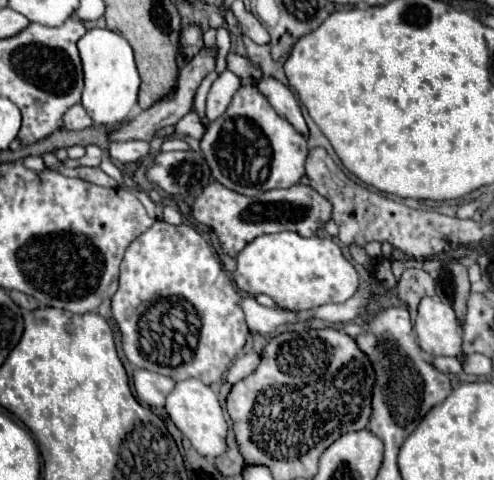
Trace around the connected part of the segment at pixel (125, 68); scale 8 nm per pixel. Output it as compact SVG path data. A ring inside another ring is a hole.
M92 28L78 40L78 50L84 70L82 106L86 108L88 116L94 120L96 126L104 128L126 120L132 108L138 104L140 88L140 76L130 44L118 32L112 32L108 28Z

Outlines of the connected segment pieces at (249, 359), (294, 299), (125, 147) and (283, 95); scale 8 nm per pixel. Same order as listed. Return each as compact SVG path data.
M256 352L244 354L244 356L240 356L240 358L230 366L226 380L228 380L230 384L236 384L236 382L240 382L242 378L250 376L250 374L258 368L258 364L260 364L260 354L256 354Z
M278 232L278 234L264 234L254 238L238 256L236 256L238 268L234 272L236 286L246 294L266 294L270 296L278 306L300 312L306 308L318 308L322 304L340 304L352 298L360 286L358 272L354 266L344 258L342 250L332 238L326 236L310 236L304 238L296 232Z
M130 140L130 142L110 142L108 146L108 154L110 158L118 160L118 162L136 162L140 160L142 156L146 156L150 150L148 142L142 142L142 140Z
M264 76L258 82L258 88L268 98L268 102L274 106L276 114L282 116L284 120L288 120L298 132L302 132L302 136L308 138L310 130L308 130L308 126L304 122L304 116L300 112L300 106L298 106L296 96L282 82L278 82L278 80L270 78L270 76Z

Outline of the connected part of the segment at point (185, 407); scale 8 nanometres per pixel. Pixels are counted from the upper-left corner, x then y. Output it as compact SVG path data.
M194 378L178 382L176 388L166 398L166 412L168 412L170 420L176 424L176 428L192 442L192 446L196 448L196 452L200 456L214 460L228 450L228 446L226 446L228 424L224 420L224 412L218 402L218 396L212 392L210 386L206 386Z

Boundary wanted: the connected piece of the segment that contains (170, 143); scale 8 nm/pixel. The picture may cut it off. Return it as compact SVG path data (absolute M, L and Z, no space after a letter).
M166 138L162 144L161 150L170 151L170 150L191 150L190 145L183 139L179 138Z

